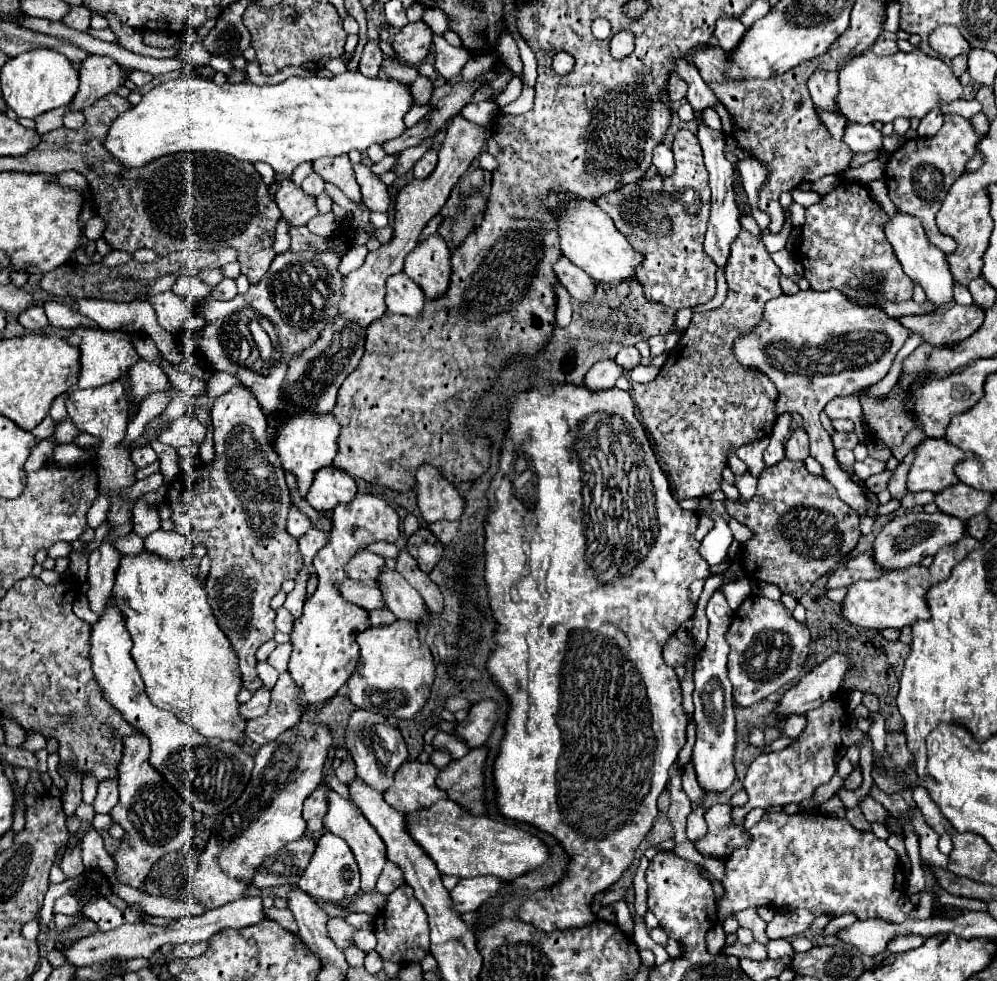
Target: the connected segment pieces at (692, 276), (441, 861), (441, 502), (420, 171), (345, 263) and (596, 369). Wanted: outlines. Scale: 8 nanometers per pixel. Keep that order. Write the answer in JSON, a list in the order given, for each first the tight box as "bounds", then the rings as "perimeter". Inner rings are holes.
[{"bounds":[594,129,716,309],"perimeter":[[[680,129],[672,141],[672,153],[674,153],[676,167],[670,177],[662,177],[658,173],[654,177],[642,177],[640,183],[638,181],[628,183],[608,195],[596,197],[594,203],[614,221],[616,229],[642,255],[642,261],[636,267],[634,277],[644,287],[644,297],[650,303],[682,309],[682,307],[702,305],[716,295],[716,277],[714,277],[716,265],[702,249],[706,223],[710,217],[710,187],[708,187],[708,171],[704,167],[698,137],[692,131]]]},{"bounds":[406,799,548,881],"perimeter":[[[440,799],[432,807],[406,813],[406,831],[436,863],[442,875],[494,875],[498,879],[510,881],[540,867],[548,859],[548,847],[538,837],[524,833],[520,827],[510,823],[474,817],[450,799]]]},{"bounds":[416,465,464,523],"perimeter":[[[422,465],[416,471],[416,499],[422,519],[434,523],[438,519],[458,521],[464,509],[464,499],[458,495],[454,485],[450,485],[432,465]]]},{"bounds":[412,149,438,179],"perimeter":[[[428,149],[428,151],[416,161],[416,165],[414,165],[414,169],[412,169],[414,177],[416,177],[416,179],[424,179],[426,175],[430,175],[432,169],[436,167],[436,161],[438,161],[436,151],[434,151],[434,149]]]},{"bounds":[338,247,368,275],"perimeter":[[[350,247],[348,253],[342,257],[342,261],[338,265],[338,273],[340,275],[346,275],[348,271],[354,271],[364,261],[364,255],[366,253],[368,253],[366,247]]]},{"bounds":[584,359,624,391],"perimeter":[[[602,359],[602,361],[598,361],[588,371],[588,375],[584,377],[584,385],[590,387],[592,391],[596,391],[596,389],[608,389],[608,387],[614,387],[616,379],[622,373],[624,373],[624,369],[620,365],[616,365],[612,359]]]}]

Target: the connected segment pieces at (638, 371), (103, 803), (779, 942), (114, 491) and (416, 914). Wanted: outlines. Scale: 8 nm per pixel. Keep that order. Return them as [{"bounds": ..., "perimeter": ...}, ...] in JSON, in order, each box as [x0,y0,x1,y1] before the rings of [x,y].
[{"bounds":[630,365,660,383],"perimeter":[[[638,365],[638,367],[634,367],[634,369],[630,371],[630,381],[648,383],[648,381],[656,379],[658,371],[660,371],[660,369],[658,369],[658,367],[654,367],[654,365]]]},{"bounds":[94,779,118,813],"perimeter":[[[104,779],[98,785],[98,795],[94,797],[94,811],[96,813],[108,813],[118,803],[118,783],[116,779]]]},{"bounds":[766,939,792,959],"perimeter":[[[774,939],[766,945],[770,959],[782,959],[784,955],[792,955],[792,945],[788,939]]]},{"bounds":[66,379,136,537],"perimeter":[[[116,379],[112,383],[106,383],[106,387],[74,389],[68,393],[66,407],[68,407],[70,419],[82,433],[90,433],[102,441],[98,445],[98,465],[100,465],[98,467],[98,479],[100,479],[98,487],[100,487],[100,493],[108,493],[112,499],[112,505],[108,511],[108,521],[112,523],[114,531],[110,535],[112,537],[128,535],[132,531],[130,519],[132,519],[134,503],[120,499],[120,491],[130,487],[136,481],[134,479],[136,467],[130,461],[130,451],[126,447],[122,447],[122,439],[124,439],[126,427],[128,427],[128,413],[130,413],[130,401],[126,397],[124,383],[122,383],[122,379]]]},{"bounds":[374,883,430,965],"perimeter":[[[408,883],[400,885],[398,889],[394,889],[388,895],[386,907],[376,913],[374,917],[374,933],[378,939],[376,945],[376,953],[384,959],[384,961],[394,961],[398,965],[402,963],[420,963],[422,957],[426,957],[430,951],[430,931],[428,931],[428,921],[426,921],[426,913],[420,905],[420,901],[414,897],[414,891]]]}]

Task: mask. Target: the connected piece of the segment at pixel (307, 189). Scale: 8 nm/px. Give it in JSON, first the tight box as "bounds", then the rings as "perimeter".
{"bounds":[302,173,324,195],"perimeter":[[[310,173],[304,181],[302,181],[302,189],[304,189],[304,193],[308,193],[308,195],[320,195],[322,191],[324,191],[324,179],[320,177],[320,175],[316,175],[316,173]]]}

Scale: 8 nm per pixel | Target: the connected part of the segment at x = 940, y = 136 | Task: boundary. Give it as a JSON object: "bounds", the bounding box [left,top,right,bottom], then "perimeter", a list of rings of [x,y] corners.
{"bounds":[884,115,980,253],"perimeter":[[[946,115],[942,129],[934,137],[916,137],[908,139],[902,147],[898,147],[884,171],[884,181],[888,185],[888,195],[898,211],[904,211],[908,215],[916,215],[926,229],[928,239],[942,249],[944,253],[950,253],[956,249],[954,239],[942,235],[936,227],[936,211],[940,209],[950,185],[964,173],[966,161],[976,153],[976,145],[980,141],[980,135],[974,131],[972,123],[960,115]]]}

